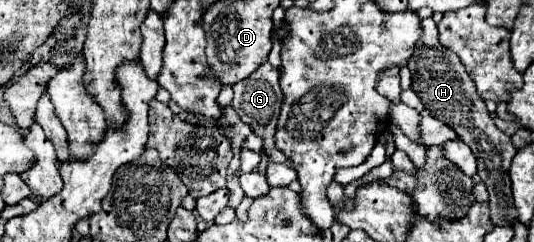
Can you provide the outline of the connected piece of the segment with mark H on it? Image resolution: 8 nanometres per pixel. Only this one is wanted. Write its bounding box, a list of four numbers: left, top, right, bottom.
[408,17,518,225]

